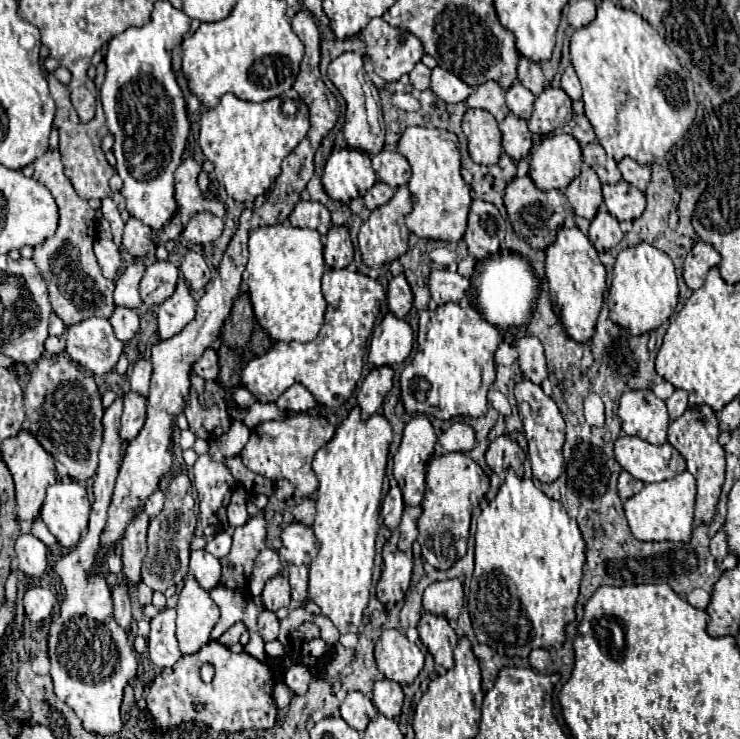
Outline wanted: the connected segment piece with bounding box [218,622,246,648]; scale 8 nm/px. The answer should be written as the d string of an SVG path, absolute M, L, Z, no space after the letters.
M236 622L232 628L228 628L228 630L220 636L220 640L218 640L218 642L220 642L220 644L224 644L226 648L230 648L232 644L236 644L236 642L240 640L240 636L242 636L242 632L244 632L244 630L246 630L246 626L244 626L242 622Z

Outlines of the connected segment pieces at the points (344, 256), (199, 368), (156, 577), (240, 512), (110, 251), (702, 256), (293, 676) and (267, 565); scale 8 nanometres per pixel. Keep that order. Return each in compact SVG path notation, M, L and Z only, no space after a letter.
M334 226L326 234L324 244L324 262L328 268L346 268L354 258L354 246L350 242L350 234L346 226Z
M208 348L202 358L196 360L194 364L194 374L204 378L204 380L216 380L218 378L218 356L212 348Z
M178 474L166 492L166 504L160 516L150 520L148 526L148 554L142 562L142 582L150 586L154 592L166 592L170 586L180 586L184 576L188 574L188 556L190 556L190 540L196 528L194 514L194 498L192 498L192 482L186 474Z
M230 504L228 506L228 524L232 528L242 526L246 520L248 520L248 512L246 512L244 504Z
M96 240L94 254L98 258L98 264L100 264L102 274L108 280L114 280L120 264L122 264L122 258L120 258L120 252L118 252L116 244L112 240Z
M696 242L684 260L684 280L688 288L698 290L704 284L708 270L716 264L720 264L720 254L712 248L712 244Z
M294 664L294 666L284 674L284 682L288 684L288 688L290 688L296 696L306 694L310 680L312 680L312 674L310 674L310 670L308 670L306 666L302 666L302 664Z
M270 548L262 550L256 558L256 564L254 564L254 570L252 570L252 576L250 576L250 590L254 596L260 596L262 594L262 588L264 584L272 578L272 576L278 576L282 570L280 566L280 560L278 560L278 554Z

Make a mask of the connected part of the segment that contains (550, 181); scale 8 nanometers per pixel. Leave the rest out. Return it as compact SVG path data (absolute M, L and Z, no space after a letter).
M550 134L532 154L528 176L544 192L564 190L580 174L580 166L580 144L570 134Z

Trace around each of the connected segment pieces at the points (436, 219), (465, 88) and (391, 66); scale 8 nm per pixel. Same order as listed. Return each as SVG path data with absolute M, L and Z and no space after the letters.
M408 126L398 140L398 152L412 168L408 190L412 194L414 208L406 216L406 226L420 238L458 242L466 232L466 218L472 202L470 186L460 176L458 136L448 130Z
M436 66L432 70L432 82L430 82L430 90L436 94L436 98L448 102L448 104L458 104L464 102L470 94L472 94L472 86L464 84L458 76L454 76L452 72Z
M374 18L366 26L364 40L374 72L386 82L394 82L402 74L408 74L424 56L422 42L412 36L412 32L394 28L382 18Z

